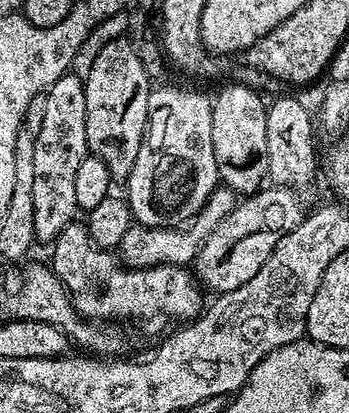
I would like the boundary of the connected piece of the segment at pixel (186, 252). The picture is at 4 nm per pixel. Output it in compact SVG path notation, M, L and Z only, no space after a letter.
M220 184L215 187L215 191L209 196L209 200L201 208L199 215L186 228L164 228L132 224L129 232L125 232L125 236L121 236L117 247L118 257L124 266L132 270L148 270L150 266L186 267L194 259L200 244L210 236L213 228L225 216L229 216L229 212L233 212L236 205L237 195L235 191Z

